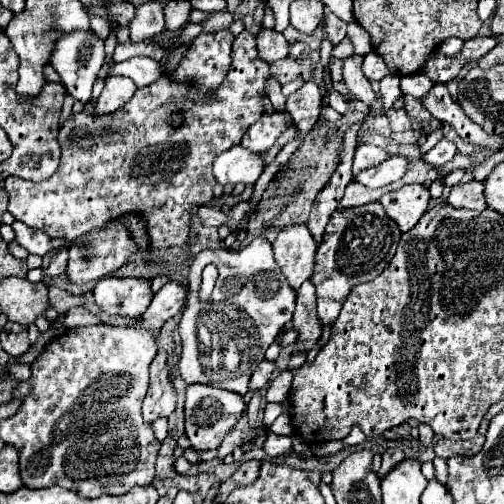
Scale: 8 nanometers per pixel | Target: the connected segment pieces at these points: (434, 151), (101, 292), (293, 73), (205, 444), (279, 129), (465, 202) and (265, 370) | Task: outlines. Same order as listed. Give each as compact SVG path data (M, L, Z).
M440 139L428 153L422 155L422 159L434 167L440 167L444 163L448 163L456 153L456 145L448 139Z
M104 277L96 285L96 305L108 315L140 319L152 301L152 281L144 277Z
M292 57L278 59L278 61L270 63L270 75L276 77L284 85L284 83L288 83L300 75L300 63Z
M188 385L186 387L186 435L190 439L192 449L216 449L222 439L232 431L236 421L242 417L246 405L238 393L230 393L224 389L214 389L208 385Z
M272 111L272 113L262 113L260 121L256 121L242 137L240 145L246 147L248 151L254 153L264 153L270 147L276 145L278 137L286 131L294 127L294 119L290 117L290 113L282 113L282 111Z
M468 181L468 183L458 183L450 189L448 203L454 207L466 207L474 211L484 211L488 205L484 201L484 183L482 181Z
M266 359L262 363L258 363L256 371L250 377L250 391L260 391L262 387L266 387L270 377L272 377L272 373L274 373L274 363L270 363Z

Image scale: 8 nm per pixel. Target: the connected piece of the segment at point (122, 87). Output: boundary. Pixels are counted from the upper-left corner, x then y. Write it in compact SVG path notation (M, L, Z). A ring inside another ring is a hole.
M108 77L96 101L96 113L112 113L114 109L122 107L134 95L136 89L138 87L128 77Z

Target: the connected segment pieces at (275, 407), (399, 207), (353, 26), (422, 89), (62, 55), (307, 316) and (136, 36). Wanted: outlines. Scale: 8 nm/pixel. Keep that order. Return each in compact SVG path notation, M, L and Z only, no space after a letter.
M266 403L266 407L264 407L264 425L270 427L280 413L282 413L282 405L280 403Z
M404 185L402 189L386 193L380 199L384 211L398 223L402 233L418 223L422 213L428 209L428 201L430 193L422 185Z
M356 21L348 23L348 31L346 31L348 39L352 41L354 45L354 53L356 55L364 55L364 53L370 53L372 51L372 45L370 45L370 37L368 33Z
M424 73L400 77L400 89L402 89L402 93L420 93L420 97L424 97L430 91L432 85L434 83Z
M88 29L88 31L72 31L72 33L58 33L58 39L54 43L54 49L52 49L52 55L50 55L50 65L56 69L56 73L60 75L66 91L82 101L82 103L88 103L90 95L92 95L92 85L98 77L98 71L102 69L102 65L106 63L106 55L104 55L104 39Z
M304 281L302 287L298 289L296 311L292 315L292 329L298 333L292 355L308 353L316 345L322 333L322 325L318 325L318 319L316 319L316 293L310 281Z
M144 3L138 7L130 23L130 41L146 41L164 31L164 13L160 3Z

